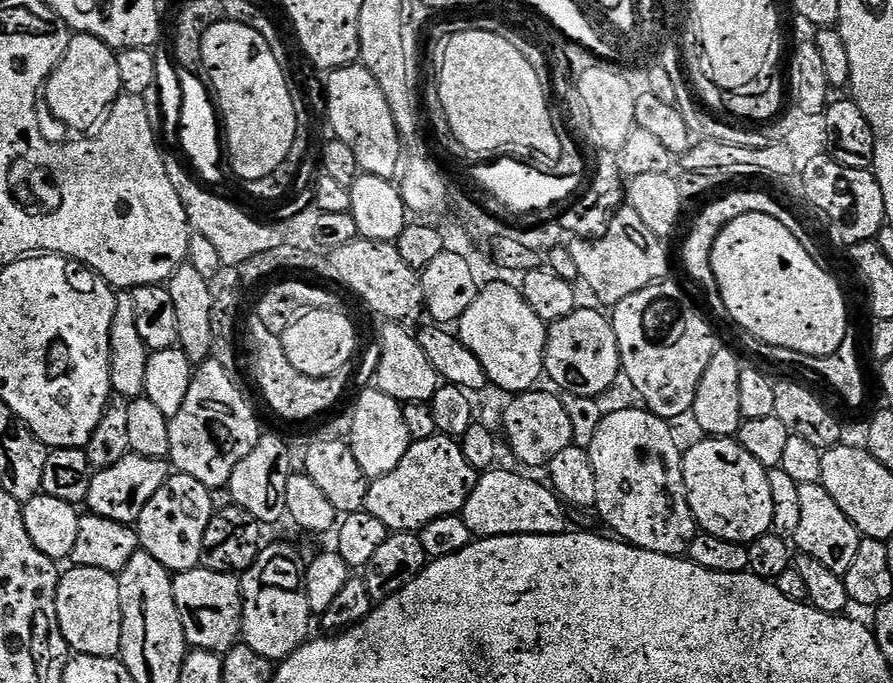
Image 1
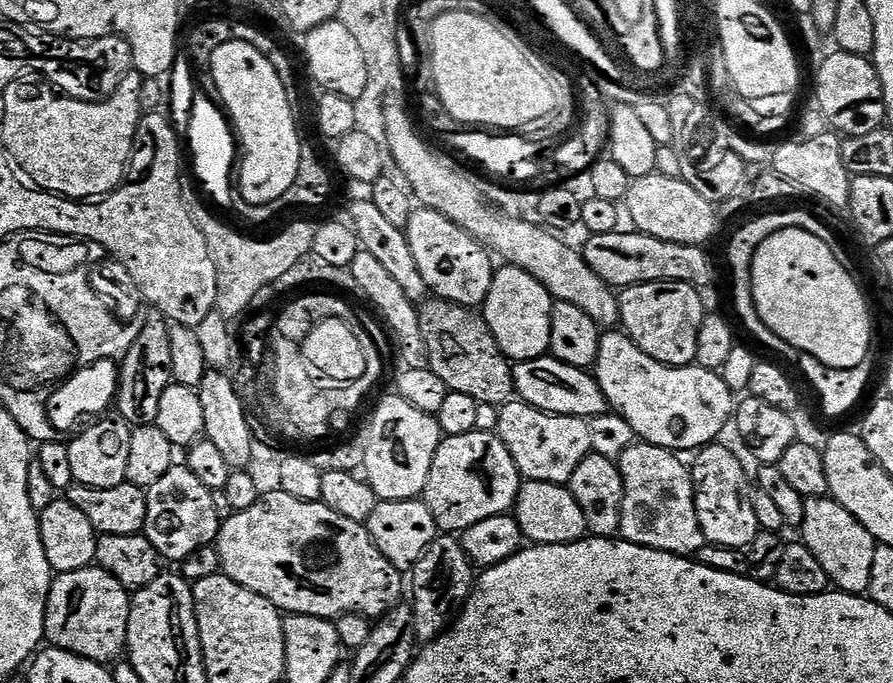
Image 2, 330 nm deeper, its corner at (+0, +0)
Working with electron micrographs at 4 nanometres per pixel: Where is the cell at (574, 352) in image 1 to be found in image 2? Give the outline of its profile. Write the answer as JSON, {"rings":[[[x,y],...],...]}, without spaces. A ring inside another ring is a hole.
{"rings":[[[608,330],[601,335],[594,365],[596,381],[611,411],[636,431],[643,443],[669,448],[677,454],[695,453],[708,447],[732,416],[734,393],[723,375],[712,368],[675,368],[650,358],[623,331]]]}

